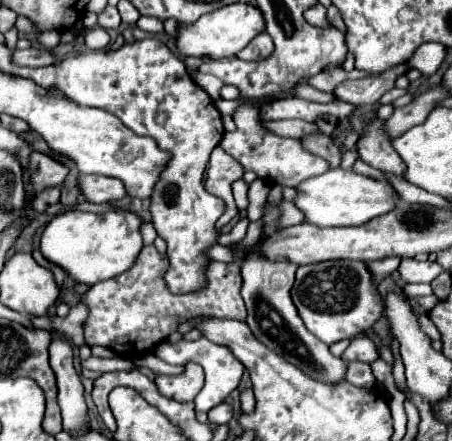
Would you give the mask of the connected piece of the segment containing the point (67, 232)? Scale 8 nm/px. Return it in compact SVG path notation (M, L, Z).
M119 208L105 214L69 210L55 216L41 234L41 252L47 260L59 264L81 284L97 284L129 270L143 250L143 218L131 210Z

